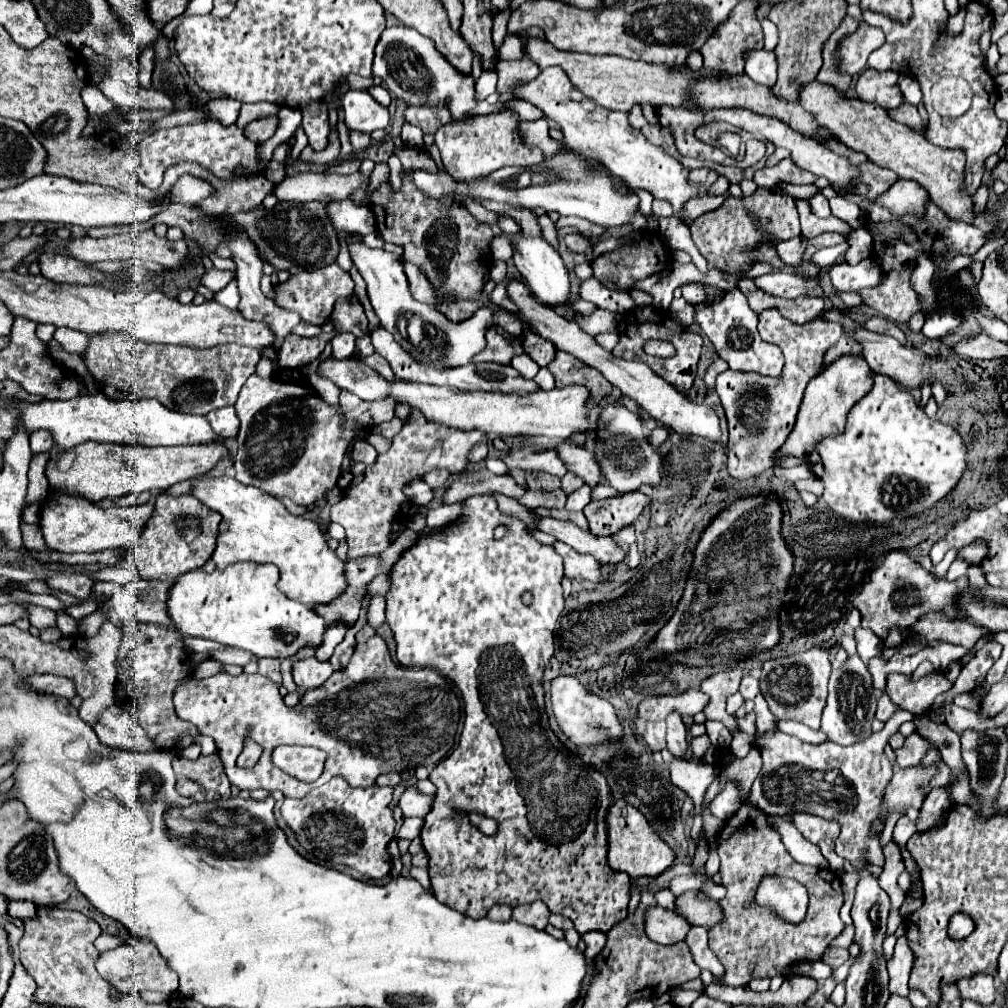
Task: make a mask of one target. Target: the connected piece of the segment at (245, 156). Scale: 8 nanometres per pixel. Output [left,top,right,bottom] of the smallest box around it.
[138,120,258,190]

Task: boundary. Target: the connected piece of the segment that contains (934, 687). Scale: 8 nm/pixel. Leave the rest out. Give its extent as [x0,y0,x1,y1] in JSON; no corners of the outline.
[886,672,952,714]

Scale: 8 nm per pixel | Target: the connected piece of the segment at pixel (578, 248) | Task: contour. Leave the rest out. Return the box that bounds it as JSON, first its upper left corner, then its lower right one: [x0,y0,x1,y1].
[566,234,592,260]

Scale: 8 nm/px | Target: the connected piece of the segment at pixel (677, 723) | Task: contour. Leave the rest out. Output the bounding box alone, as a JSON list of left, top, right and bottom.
[666,712,688,758]

